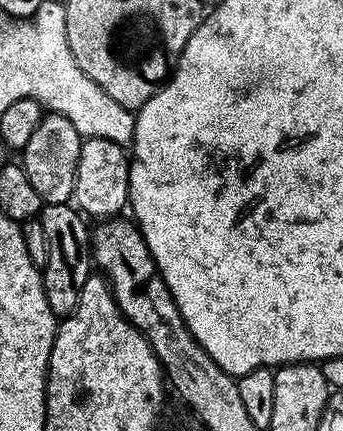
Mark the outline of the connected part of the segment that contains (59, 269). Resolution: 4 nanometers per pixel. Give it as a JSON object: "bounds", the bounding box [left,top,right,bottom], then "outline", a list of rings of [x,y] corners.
{"bounds":[39,203,91,317],"outline":[[[69,203],[44,204],[39,220],[47,241],[47,261],[41,271],[41,284],[54,316],[64,317],[79,305],[79,293],[83,293],[83,285],[91,274],[91,231],[85,228],[82,212]]]}

